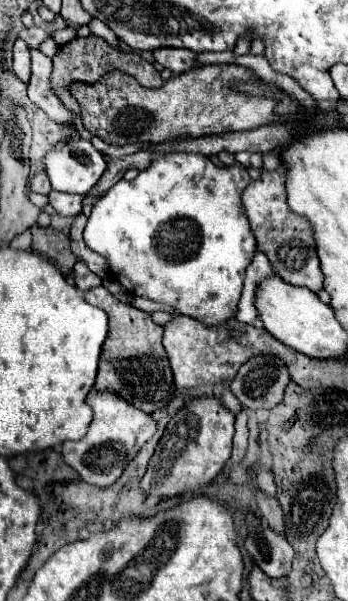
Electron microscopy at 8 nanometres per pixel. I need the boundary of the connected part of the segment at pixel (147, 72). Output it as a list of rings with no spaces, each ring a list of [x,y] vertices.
[[[91,34],[87,38],[75,38],[75,40],[71,40],[69,44],[61,46],[59,52],[53,56],[51,88],[57,92],[57,96],[65,104],[65,96],[69,94],[69,86],[71,84],[75,84],[75,82],[95,84],[95,82],[99,82],[111,70],[121,70],[121,72],[133,76],[145,88],[159,88],[159,86],[163,86],[161,74],[155,70],[153,64],[149,64],[147,60],[143,60],[141,54],[137,54],[137,52],[125,52],[125,50],[119,50],[119,48],[115,50],[111,44],[103,42],[103,38]]]

